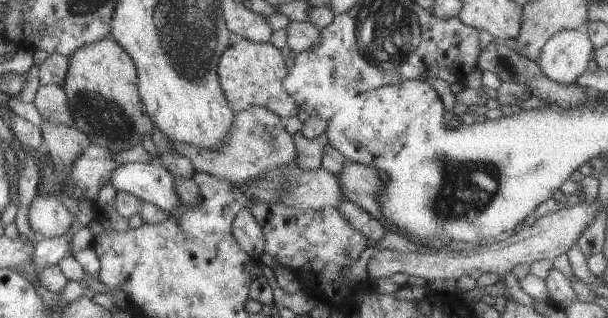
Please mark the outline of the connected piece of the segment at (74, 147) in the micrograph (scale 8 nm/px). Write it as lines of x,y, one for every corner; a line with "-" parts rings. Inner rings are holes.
43,119
40,125
43,133
43,150
50,153
50,159
54,163
54,171
60,179
68,177
68,169
74,165
81,151
91,141
83,131
68,127
56,120

